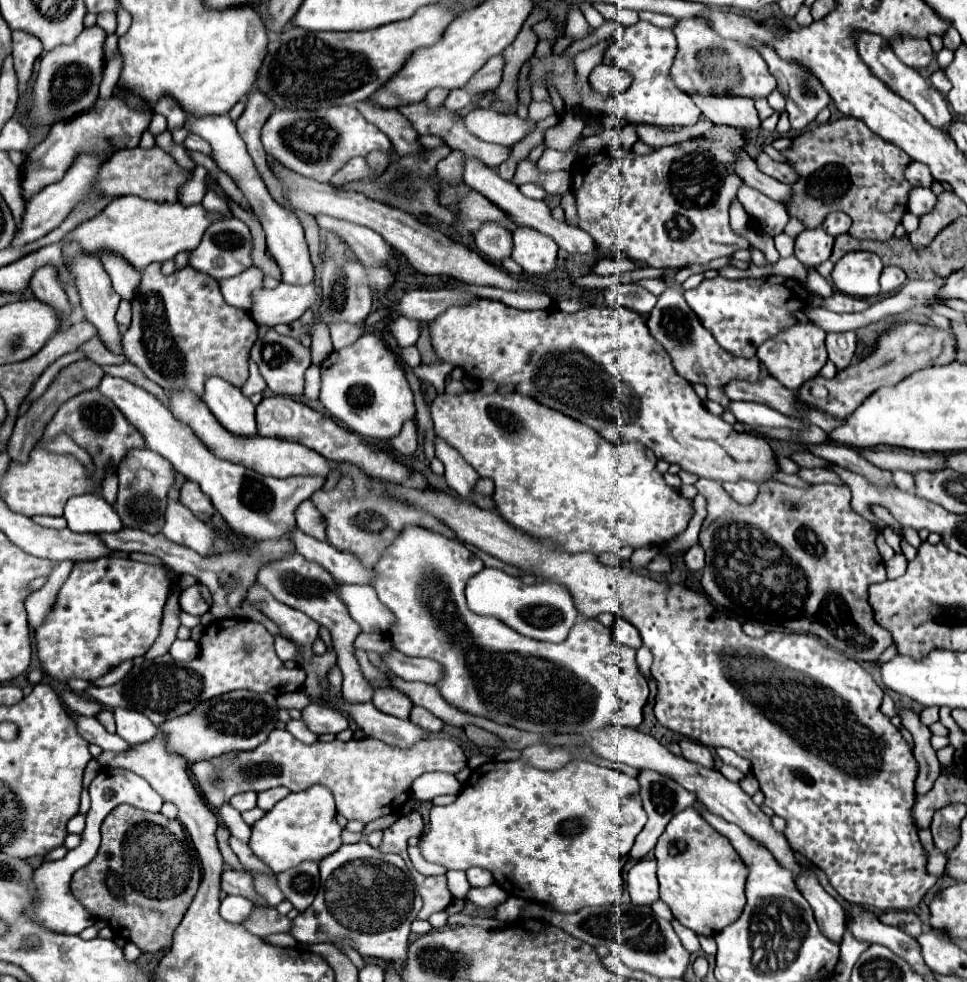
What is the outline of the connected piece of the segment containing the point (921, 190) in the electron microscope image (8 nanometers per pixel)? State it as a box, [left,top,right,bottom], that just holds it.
[908,187,936,215]

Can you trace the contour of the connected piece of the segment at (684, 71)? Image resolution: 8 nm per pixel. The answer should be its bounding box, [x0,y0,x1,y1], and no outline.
[672,19,776,99]

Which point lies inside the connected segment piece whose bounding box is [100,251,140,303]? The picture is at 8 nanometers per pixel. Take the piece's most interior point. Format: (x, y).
(125, 279)

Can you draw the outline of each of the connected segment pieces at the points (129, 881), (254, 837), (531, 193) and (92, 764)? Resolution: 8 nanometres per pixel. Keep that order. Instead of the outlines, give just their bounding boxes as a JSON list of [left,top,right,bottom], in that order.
[[70,805,202,953],[250,785,342,873],[520,183,546,199],[82,759,100,787]]

